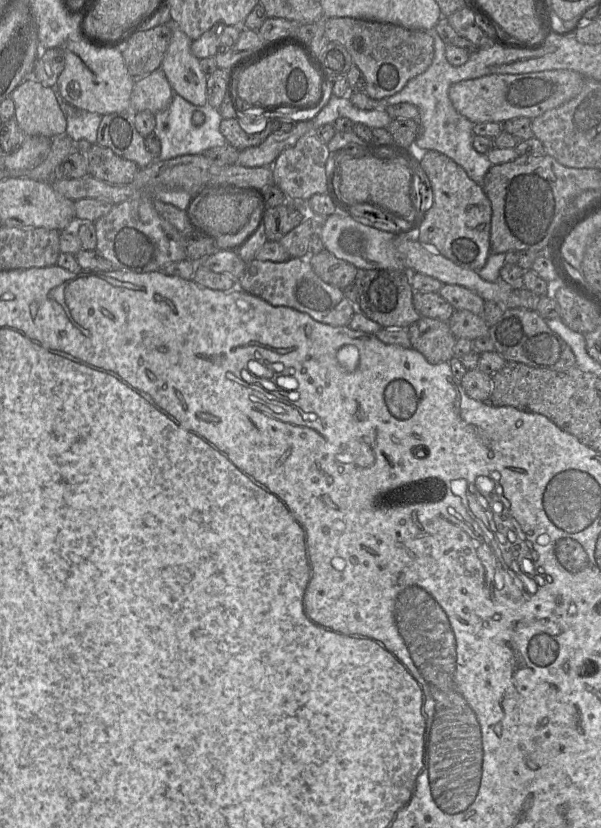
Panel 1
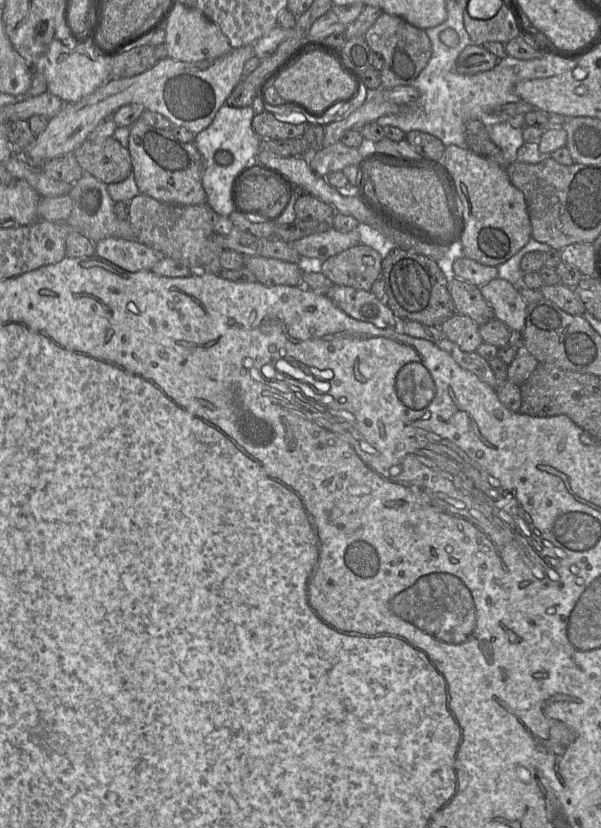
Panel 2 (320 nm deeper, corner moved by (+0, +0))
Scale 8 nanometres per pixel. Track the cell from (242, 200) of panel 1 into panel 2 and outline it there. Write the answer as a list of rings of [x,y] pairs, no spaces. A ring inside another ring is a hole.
[[[259,167],[245,169],[233,186],[236,211],[254,209],[274,221],[286,208],[292,186],[282,177]]]

